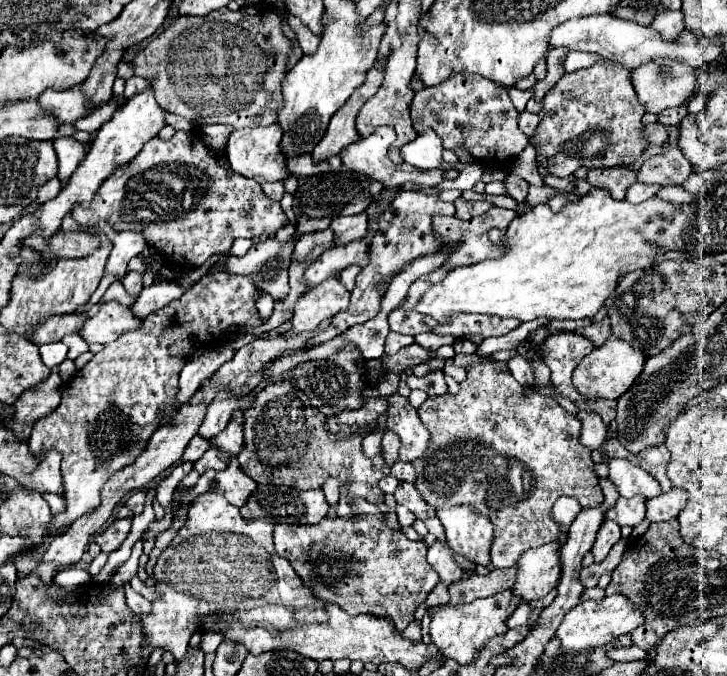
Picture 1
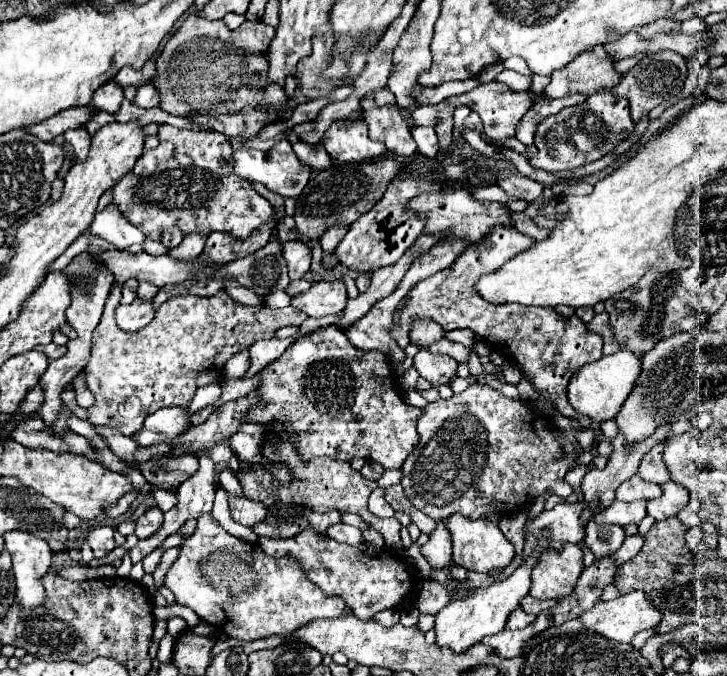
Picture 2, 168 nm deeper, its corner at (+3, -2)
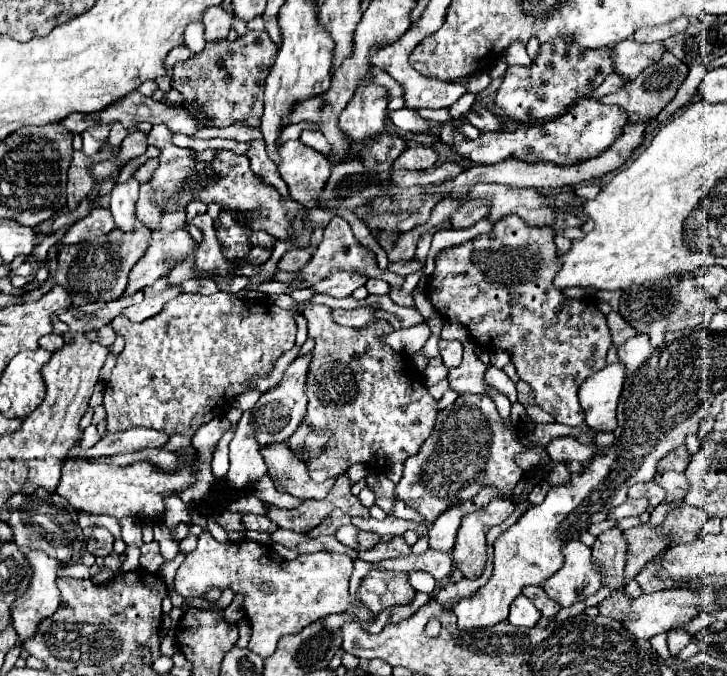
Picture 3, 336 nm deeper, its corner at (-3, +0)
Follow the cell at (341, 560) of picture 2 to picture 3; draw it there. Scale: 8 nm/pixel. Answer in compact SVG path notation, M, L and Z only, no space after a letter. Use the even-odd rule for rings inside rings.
M372 569L362 579L356 597L372 613L380 613L384 607L412 603L414 597L416 597L416 591L408 583L406 573L392 573L392 571Z

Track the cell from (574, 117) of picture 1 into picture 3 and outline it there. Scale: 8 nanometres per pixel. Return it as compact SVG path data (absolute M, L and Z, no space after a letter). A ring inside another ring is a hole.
M580 99L562 117L520 127L516 131L482 133L478 139L466 139L460 131L460 125L456 125L454 151L460 157L480 165L500 163L506 157L518 157L524 161L552 161L556 165L574 165L582 159L590 159L604 153L618 139L626 123L626 113L618 105L602 105L596 99Z

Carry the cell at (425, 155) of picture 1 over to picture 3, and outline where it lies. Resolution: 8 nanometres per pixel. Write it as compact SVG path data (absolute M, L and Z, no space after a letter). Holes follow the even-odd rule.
M400 109L400 111L390 111L388 113L390 121L398 127L398 129L406 129L410 133L424 133L430 131L430 123L426 119L422 119L418 115L418 111L414 109Z

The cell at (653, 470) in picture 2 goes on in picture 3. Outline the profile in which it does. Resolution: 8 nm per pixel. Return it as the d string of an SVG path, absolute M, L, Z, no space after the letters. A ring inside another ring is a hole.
M680 445L678 449L674 449L672 453L668 453L664 459L658 461L658 471L684 471L686 465L688 465L688 451L684 445Z

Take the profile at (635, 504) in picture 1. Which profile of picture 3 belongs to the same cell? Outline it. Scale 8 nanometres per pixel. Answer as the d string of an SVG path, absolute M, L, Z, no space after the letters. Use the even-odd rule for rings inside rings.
M626 499L622 505L614 507L608 517L622 519L622 517L630 517L630 515L640 515L646 509L648 509L648 501L646 499Z

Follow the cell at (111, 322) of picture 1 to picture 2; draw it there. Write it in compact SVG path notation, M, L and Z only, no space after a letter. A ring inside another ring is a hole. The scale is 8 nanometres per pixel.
M134 299L130 305L118 305L114 311L116 325L126 333L144 329L152 321L152 317L154 317L152 303L140 299Z

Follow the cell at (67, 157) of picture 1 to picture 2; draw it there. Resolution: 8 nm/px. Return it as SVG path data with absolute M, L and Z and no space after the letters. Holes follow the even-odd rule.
M84 127L78 129L70 129L64 133L64 141L72 147L76 161L84 161L88 157L88 149L90 149L90 135L86 133Z

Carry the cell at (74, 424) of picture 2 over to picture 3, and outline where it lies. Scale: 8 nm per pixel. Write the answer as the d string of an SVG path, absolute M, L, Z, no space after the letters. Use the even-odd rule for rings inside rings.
M138 221L138 225L134 225L134 233L122 233L122 229L114 227L110 233L102 237L82 241L72 247L62 247L58 253L56 283L70 293L74 307L94 301L118 299L126 289L124 281L128 281L130 269L148 249L150 233L152 231L142 221ZM64 281L70 281L70 285L64 285Z

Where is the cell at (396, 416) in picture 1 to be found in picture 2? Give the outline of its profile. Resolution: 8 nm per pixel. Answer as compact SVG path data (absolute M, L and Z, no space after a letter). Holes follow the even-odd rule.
M328 325L320 327L318 331L310 333L308 337L296 339L284 355L280 355L276 361L268 363L264 369L260 369L260 381L256 385L258 403L248 409L244 415L246 423L260 423L260 421L290 421L292 427L290 433L296 433L294 443L304 455L304 459L312 459L316 455L328 455L342 461L352 461L354 457L364 457L380 463L384 469L400 469L406 457L414 451L418 443L416 433L416 421L422 415L420 409L410 407L404 397L396 393L396 389L364 389L364 365L388 365L388 359L380 351L360 351L354 347L348 337Z

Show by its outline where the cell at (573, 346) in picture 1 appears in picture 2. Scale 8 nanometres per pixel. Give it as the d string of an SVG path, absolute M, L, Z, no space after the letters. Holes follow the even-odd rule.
M502 225L492 227L492 231L484 235L484 239L476 241L448 269L420 281L410 291L404 307L400 309L400 317L390 327L390 335L404 349L408 345L408 335L414 321L434 321L444 331L470 329L480 341L488 343L490 347L496 345L496 349L502 355L512 357L522 367L522 371L530 375L532 383L540 391L550 395L558 413L573 418L575 411L567 398L570 377L582 365L598 361L602 357L602 337L588 331L586 325L576 315L564 319L554 309L544 309L544 307L492 305L484 301L480 295L472 293L470 289L480 275L500 269L502 263L512 259L516 253L520 253L518 247L528 249L532 247L532 243L534 239L522 235L516 227L502 227Z

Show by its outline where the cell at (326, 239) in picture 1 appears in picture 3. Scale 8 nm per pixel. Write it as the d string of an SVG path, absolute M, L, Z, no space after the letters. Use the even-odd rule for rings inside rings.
M290 249L278 261L278 269L282 269L282 271L298 271L300 267L306 265L306 261L310 261L310 257L312 255L310 255L308 249Z

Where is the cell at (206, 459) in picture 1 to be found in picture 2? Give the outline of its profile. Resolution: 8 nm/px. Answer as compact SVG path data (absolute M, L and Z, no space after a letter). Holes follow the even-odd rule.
M200 457L198 471L188 477L178 489L176 489L176 507L164 513L164 523L158 529L156 535L168 537L180 529L180 525L190 517L200 517L200 513L212 511L214 503L214 463L208 457Z

